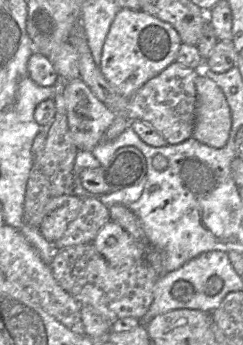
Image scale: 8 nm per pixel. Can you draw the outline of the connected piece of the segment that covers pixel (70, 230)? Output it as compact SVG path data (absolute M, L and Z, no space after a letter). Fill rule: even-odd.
M97 197L80 198L80 211L69 223L63 236L53 244L55 249L92 242L99 230L110 221L108 207Z

